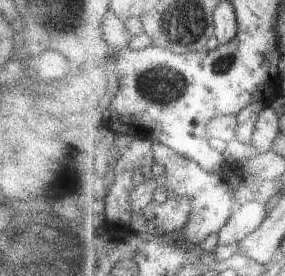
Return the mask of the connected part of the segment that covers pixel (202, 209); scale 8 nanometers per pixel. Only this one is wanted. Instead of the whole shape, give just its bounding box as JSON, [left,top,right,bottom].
[154,142,238,247]

